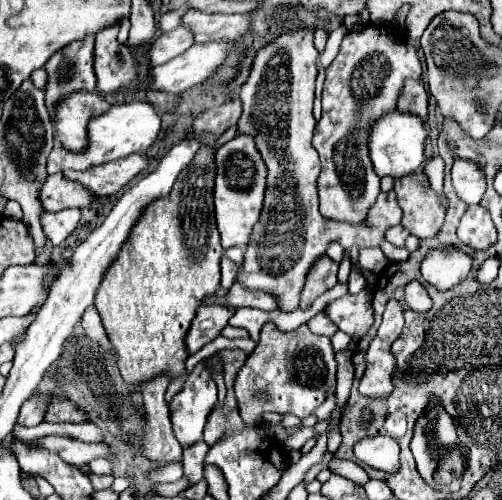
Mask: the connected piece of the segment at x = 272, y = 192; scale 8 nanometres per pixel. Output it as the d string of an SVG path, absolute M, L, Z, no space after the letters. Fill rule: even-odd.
M300 29L298 33L284 33L280 35L280 39L276 39L276 43L270 43L268 47L264 47L264 51L258 51L254 63L252 63L252 71L248 81L242 85L240 89L240 99L242 99L242 117L238 121L238 133L250 135L254 137L256 149L262 155L262 161L266 163L268 169L268 177L266 177L266 193L264 193L264 207L260 213L258 223L252 229L250 241L246 245L246 253L244 253L244 263L242 269L236 277L236 281L240 281L242 287L254 291L266 291L272 293L280 299L280 309L284 311L294 311L298 307L298 299L300 299L300 289L304 285L304 275L308 271L308 267L326 251L326 245L332 241L337 241L345 249L350 249L353 245L360 248L380 247L386 257L395 263L400 263L408 259L410 253L406 247L396 247L384 239L384 233L398 225L402 219L402 209L396 201L396 191L388 191L388 193L380 193L376 203L368 209L368 215L362 223L336 223L334 219L326 219L324 215L320 215L320 197L318 197L318 189L316 189L316 179L320 173L320 159L318 159L318 151L312 147L312 135L314 135L314 117L312 117L312 103L314 103L314 81L316 81L316 59L318 59L318 51L312 43L314 39L314 31L306 31ZM280 237L284 239L284 245L290 243L290 249L284 247L284 251L280 251Z

